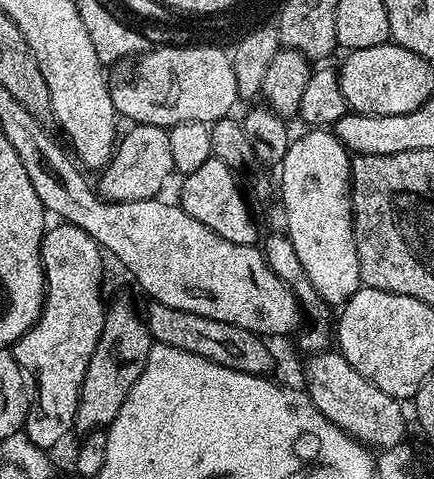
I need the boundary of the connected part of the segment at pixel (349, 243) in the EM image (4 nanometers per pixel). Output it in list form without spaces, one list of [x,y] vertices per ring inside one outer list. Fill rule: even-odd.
[[[308,130],[305,136],[298,138],[296,136],[291,141],[284,160],[278,165],[278,196],[279,199],[284,199],[284,216],[288,219],[286,231],[288,237],[294,242],[294,251],[297,252],[298,259],[302,261],[302,267],[306,269],[306,278],[310,278],[314,290],[318,290],[318,294],[329,306],[343,306],[362,287],[360,282],[360,267],[358,266],[358,254],[356,253],[356,239],[352,233],[352,166],[350,163],[350,153],[344,147],[344,143],[328,130]]]

